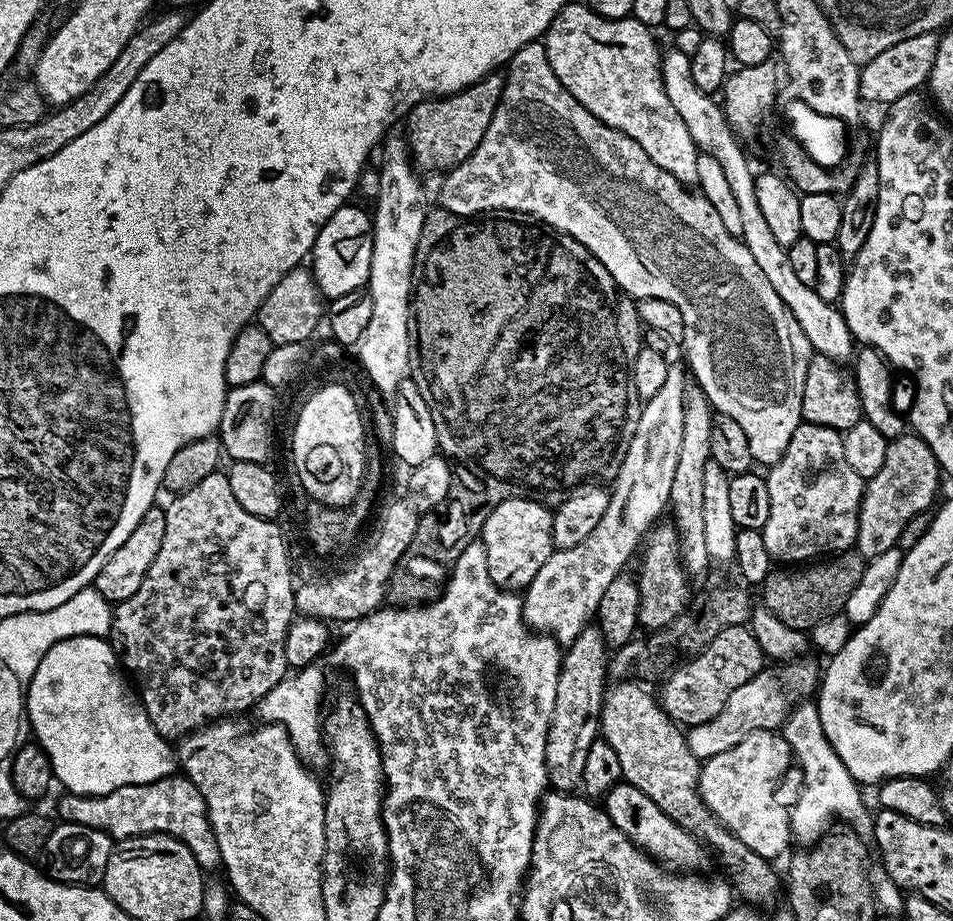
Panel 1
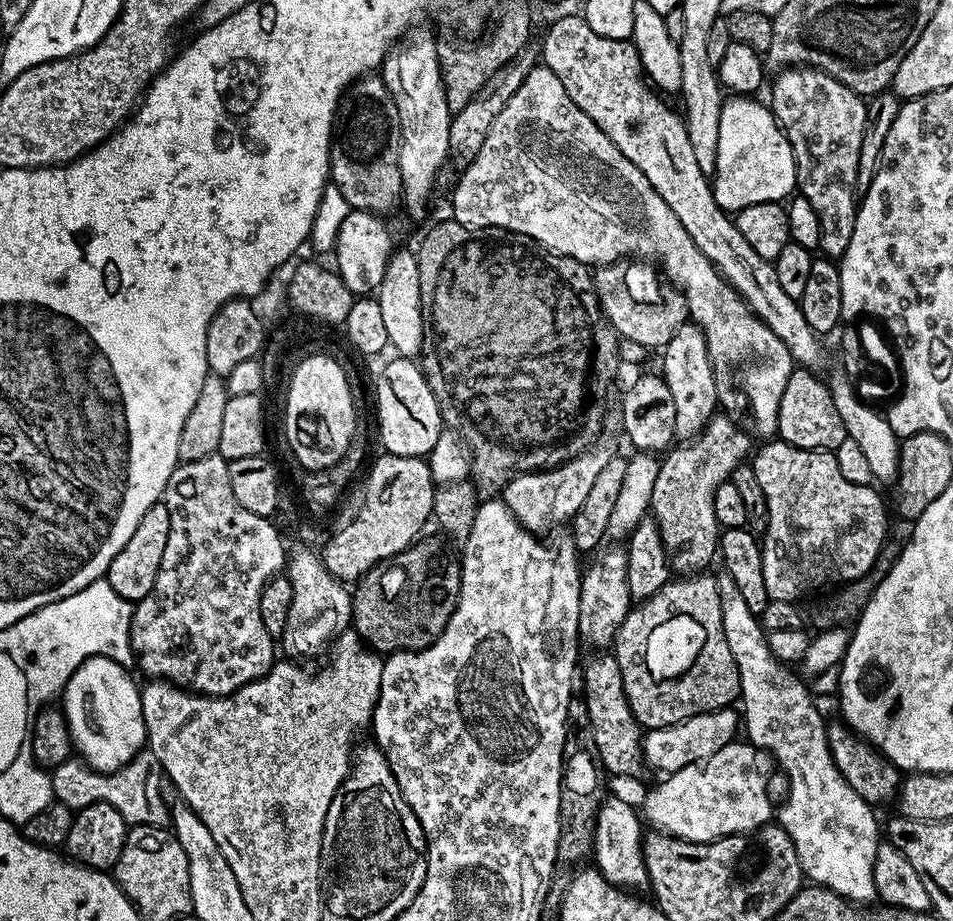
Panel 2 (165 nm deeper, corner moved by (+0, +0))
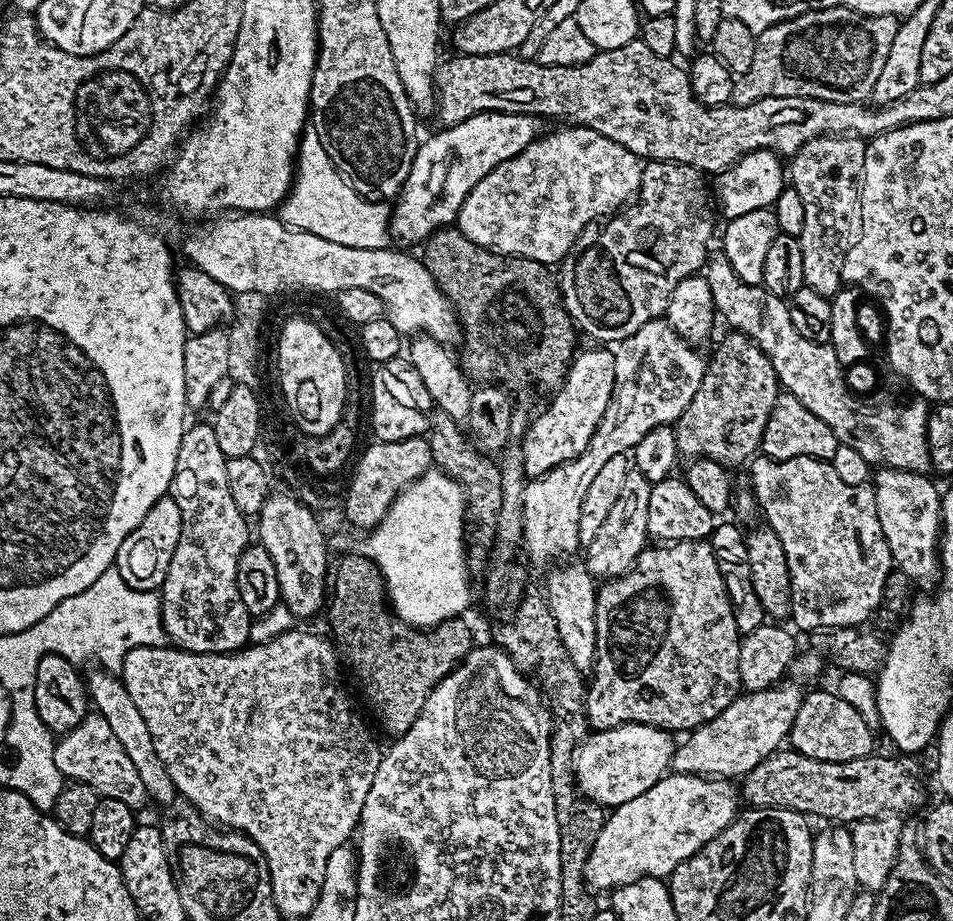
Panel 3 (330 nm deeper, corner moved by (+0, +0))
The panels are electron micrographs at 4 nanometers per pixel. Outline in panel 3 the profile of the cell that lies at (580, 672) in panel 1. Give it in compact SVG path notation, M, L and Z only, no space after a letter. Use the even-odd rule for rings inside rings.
M629 470L624 479L622 490L618 494L610 515L602 521L602 527L594 538L594 542L586 545L588 552L582 557L582 563L589 574L597 581L603 582L617 576L624 576L636 564L636 559L649 547L648 520L650 507L650 490L652 485L645 476L638 471Z

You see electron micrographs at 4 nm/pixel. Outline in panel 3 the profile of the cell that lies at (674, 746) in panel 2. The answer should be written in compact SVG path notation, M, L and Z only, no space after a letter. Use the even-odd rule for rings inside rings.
M619 724L616 728L593 731L585 740L580 741L574 757L574 779L580 795L611 810L622 802L630 802L630 798L638 798L638 794L646 794L646 790L650 790L650 786L654 786L666 774L664 736L666 737L665 729L649 724Z

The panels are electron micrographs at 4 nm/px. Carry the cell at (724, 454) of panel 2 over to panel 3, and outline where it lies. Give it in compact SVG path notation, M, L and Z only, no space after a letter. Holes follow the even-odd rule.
M732 330L729 336L717 346L706 360L702 386L698 386L698 394L690 398L690 406L674 425L676 434L676 451L681 457L713 460L725 466L751 461L760 452L762 434L766 430L766 422L770 418L770 410L774 410L776 397L782 389L774 374L774 366L770 366L770 358L748 336Z

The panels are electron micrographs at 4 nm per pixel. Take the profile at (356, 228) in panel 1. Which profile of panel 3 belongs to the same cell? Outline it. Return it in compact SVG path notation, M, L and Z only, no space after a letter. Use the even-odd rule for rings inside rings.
M479 112L470 118L466 118L457 124L449 124L441 127L441 132L436 132L428 141L421 143L416 150L416 157L410 166L410 174L406 178L404 187L400 189L395 197L396 208L390 212L390 232L393 237L405 240L408 244L416 244L427 241L433 232L440 231L445 226L452 226L457 223L457 216L462 210L462 204L466 201L478 182L482 182L490 170L494 170L499 163L506 162L526 146L530 146L541 135L541 117L523 116L517 112Z

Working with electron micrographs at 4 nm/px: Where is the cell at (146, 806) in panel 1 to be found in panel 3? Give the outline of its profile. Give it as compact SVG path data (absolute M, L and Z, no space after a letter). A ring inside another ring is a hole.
M89 714L74 730L56 740L54 750L54 766L58 766L65 781L86 782L86 786L94 786L101 798L118 798L118 802L126 802L134 810L140 810L150 797L146 786L142 786L142 778L134 767L134 762L122 750L122 742L110 730L110 722L99 714Z

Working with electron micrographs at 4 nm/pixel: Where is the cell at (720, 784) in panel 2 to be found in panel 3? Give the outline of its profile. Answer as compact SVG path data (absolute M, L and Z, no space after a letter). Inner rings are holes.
M672 772L650 786L646 794L638 794L638 798L630 798L630 802L622 802L617 808L607 813L602 830L598 834L598 842L594 842L594 850L590 850L590 858L584 867L584 879L587 887L608 888L615 890L632 884L644 876L667 878L684 860L688 860L703 844L708 844L719 832L728 827L738 815L738 788L731 779L713 778L711 776L695 776L685 772Z

